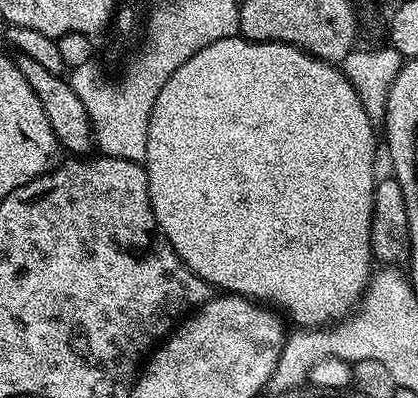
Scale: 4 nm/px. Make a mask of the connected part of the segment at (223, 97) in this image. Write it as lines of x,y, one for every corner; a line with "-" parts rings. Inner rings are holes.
241,36
216,40
216,44
200,48
192,60
180,64
180,68
168,76
168,84
160,88
160,96
156,96
156,104
152,108
144,165
150,189
150,207
154,210
158,227
182,263
215,291
238,294
258,304
273,304
279,311
286,310
285,317
290,317
298,328
322,328
333,324
357,307
372,277
370,233
376,185
374,161
378,158
378,146
380,150
380,138
374,135
374,126
356,88
337,65
321,62
319,58
283,42
249,42

